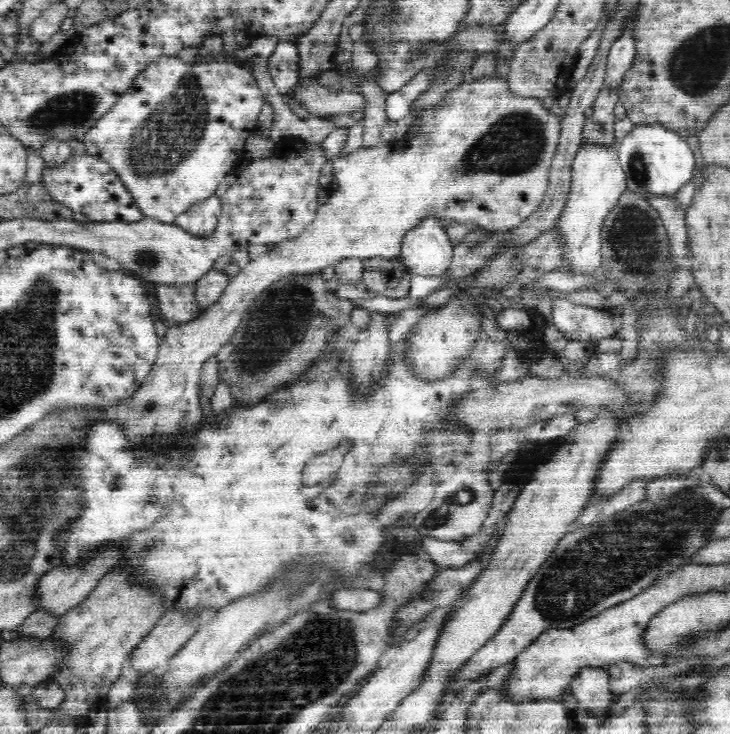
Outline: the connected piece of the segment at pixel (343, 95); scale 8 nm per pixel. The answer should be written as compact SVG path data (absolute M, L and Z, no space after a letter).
M316 78L306 79L298 82L290 88L285 98L296 99L302 103L312 115L317 117L334 116L334 114L346 114L356 116L365 112L364 96L352 91L329 91L321 86Z

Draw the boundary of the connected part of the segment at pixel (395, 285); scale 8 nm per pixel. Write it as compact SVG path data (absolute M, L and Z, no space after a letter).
M401 255L394 258L369 258L363 260L362 284L373 294L388 298L405 297L413 275L402 263Z

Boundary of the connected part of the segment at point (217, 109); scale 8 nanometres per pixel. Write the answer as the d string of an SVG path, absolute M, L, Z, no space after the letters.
M162 56L148 64L119 101L83 136L85 152L120 177L133 204L145 217L174 224L189 206L214 195L224 177L245 158L246 139L259 132L256 120L263 102L251 68L233 59L188 64L181 58Z

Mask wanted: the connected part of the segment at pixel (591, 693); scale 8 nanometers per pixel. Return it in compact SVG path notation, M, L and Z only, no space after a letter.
M607 668L580 669L570 684L570 694L576 696L580 706L588 708L596 718L602 718L608 714L608 708L614 702L614 696L608 688L608 680L610 674Z

